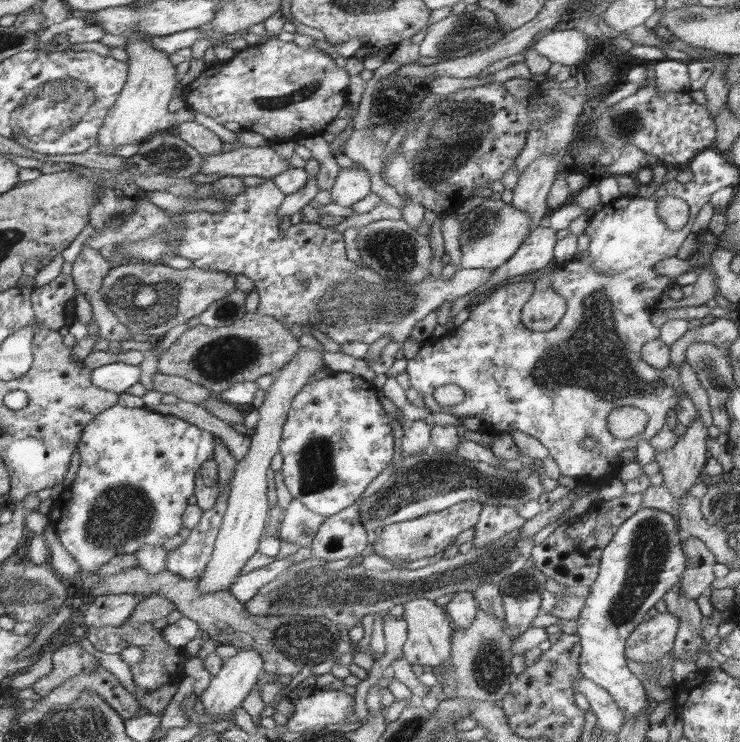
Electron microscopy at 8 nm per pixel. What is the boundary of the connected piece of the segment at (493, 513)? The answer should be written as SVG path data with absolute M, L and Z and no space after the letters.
M483 504L483 512L475 525L473 548L480 549L484 545L495 545L495 541L521 529L527 522L515 508L500 504Z

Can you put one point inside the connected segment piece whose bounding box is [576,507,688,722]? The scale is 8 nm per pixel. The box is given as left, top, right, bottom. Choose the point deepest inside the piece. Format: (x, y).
(645, 560)

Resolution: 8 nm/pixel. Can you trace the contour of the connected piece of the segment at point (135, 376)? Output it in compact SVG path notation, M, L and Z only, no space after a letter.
M125 362L99 366L93 370L92 380L96 386L116 391L120 395L140 380L140 368Z

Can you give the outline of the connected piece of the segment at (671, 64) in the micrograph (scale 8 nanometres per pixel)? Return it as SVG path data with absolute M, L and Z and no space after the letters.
M664 59L652 63L656 75L656 89L664 91L690 92L688 66L684 62Z

